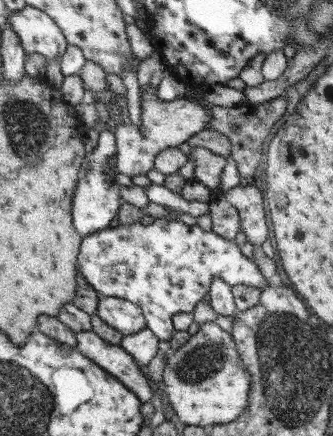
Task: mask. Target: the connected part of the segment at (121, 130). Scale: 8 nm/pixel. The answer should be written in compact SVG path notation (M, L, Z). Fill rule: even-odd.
M152 84L141 101L141 125L120 123L115 129L119 146L116 165L119 174L140 176L148 174L155 168L156 157L170 147L180 146L188 142L197 132L207 128L211 119L211 112L207 110L206 102L196 103L187 98L173 101L163 101L158 97L157 88Z

